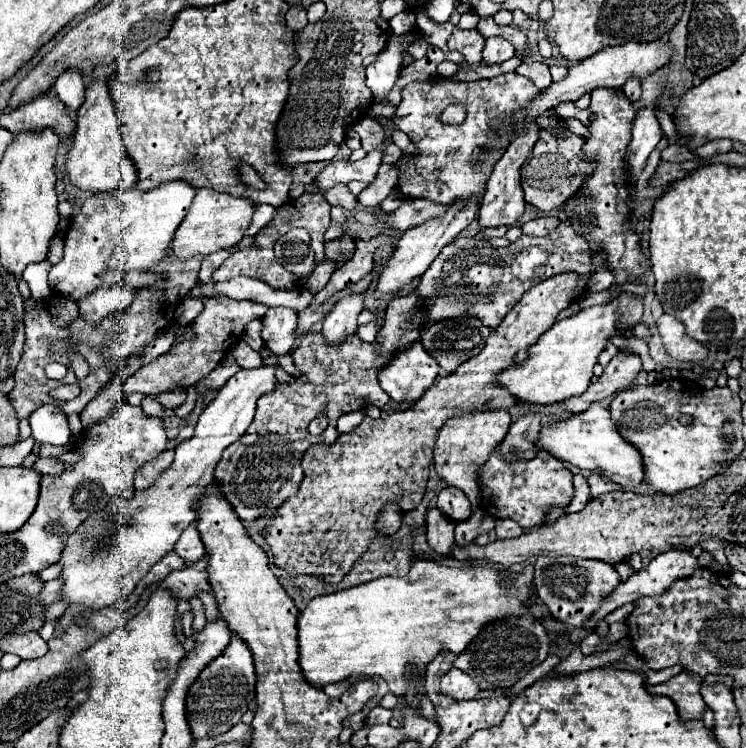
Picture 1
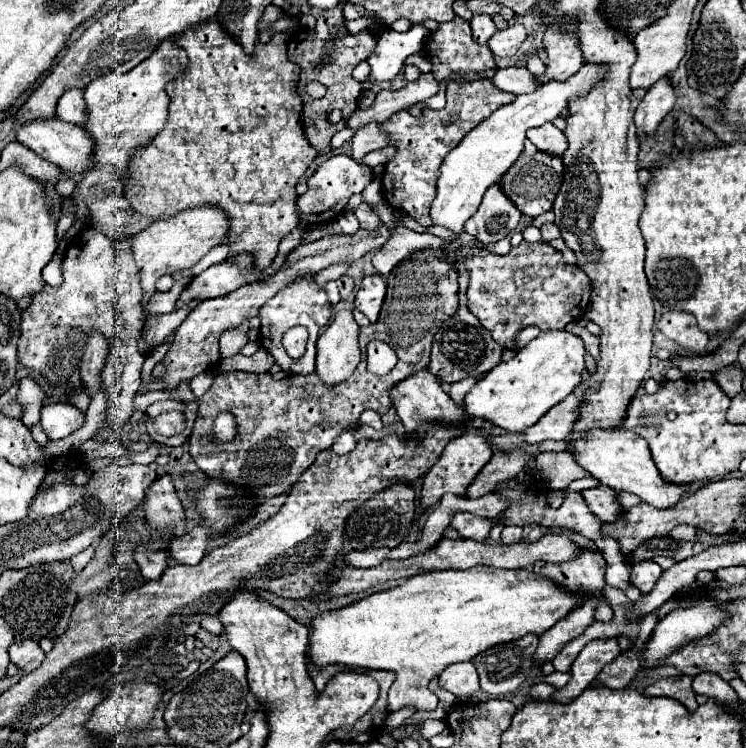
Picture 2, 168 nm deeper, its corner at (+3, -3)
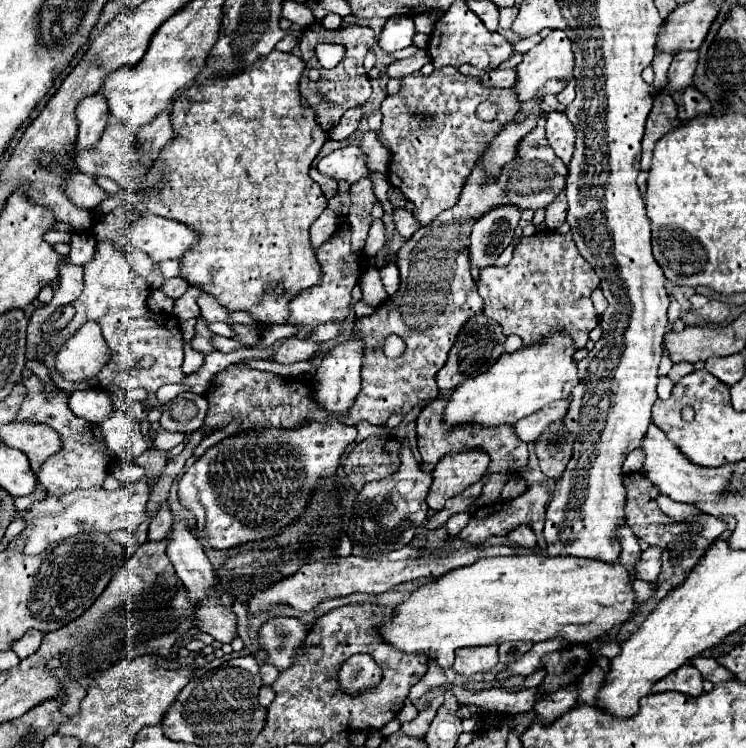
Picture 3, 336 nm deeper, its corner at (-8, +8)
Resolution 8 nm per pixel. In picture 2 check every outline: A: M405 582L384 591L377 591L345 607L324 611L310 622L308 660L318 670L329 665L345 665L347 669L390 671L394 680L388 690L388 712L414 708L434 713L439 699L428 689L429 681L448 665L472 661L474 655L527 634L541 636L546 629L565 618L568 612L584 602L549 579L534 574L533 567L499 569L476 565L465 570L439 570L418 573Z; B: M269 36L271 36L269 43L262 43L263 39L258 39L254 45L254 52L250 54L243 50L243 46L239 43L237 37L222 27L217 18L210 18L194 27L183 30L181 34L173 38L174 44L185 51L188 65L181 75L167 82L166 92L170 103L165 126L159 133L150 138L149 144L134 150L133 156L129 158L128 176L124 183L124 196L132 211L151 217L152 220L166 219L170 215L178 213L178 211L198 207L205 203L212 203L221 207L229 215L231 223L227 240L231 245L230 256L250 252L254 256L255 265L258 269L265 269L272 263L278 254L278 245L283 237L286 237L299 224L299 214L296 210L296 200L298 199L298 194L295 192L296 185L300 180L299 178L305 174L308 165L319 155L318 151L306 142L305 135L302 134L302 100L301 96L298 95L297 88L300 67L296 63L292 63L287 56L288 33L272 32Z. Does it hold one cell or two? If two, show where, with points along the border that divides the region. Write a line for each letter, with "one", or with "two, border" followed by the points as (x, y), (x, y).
A: one
B: one

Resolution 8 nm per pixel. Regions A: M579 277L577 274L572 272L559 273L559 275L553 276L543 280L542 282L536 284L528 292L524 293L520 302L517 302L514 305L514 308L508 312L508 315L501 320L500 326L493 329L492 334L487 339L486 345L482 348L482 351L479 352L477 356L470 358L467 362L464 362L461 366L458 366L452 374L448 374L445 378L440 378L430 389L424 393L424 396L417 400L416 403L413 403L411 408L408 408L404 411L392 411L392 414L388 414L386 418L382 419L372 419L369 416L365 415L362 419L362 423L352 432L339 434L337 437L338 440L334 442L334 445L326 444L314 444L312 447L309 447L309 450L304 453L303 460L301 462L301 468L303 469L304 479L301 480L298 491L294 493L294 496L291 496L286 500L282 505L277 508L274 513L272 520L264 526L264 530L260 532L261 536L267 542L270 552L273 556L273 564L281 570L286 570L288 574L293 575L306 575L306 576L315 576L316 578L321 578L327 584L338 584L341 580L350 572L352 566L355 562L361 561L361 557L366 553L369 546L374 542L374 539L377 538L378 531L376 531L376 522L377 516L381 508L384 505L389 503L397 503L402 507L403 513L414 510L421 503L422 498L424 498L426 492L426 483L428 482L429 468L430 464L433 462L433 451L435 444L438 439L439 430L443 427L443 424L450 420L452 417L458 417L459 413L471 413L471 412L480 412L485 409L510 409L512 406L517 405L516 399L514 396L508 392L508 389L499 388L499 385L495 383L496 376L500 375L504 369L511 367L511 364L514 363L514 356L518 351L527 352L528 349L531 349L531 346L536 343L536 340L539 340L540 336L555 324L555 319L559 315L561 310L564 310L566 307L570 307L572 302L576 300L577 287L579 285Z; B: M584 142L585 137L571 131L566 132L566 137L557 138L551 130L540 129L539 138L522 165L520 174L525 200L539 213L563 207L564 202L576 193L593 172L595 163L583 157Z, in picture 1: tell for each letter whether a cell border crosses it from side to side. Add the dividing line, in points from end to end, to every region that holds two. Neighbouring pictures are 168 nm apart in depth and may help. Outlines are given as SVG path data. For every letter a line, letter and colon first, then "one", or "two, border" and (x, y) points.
A: one
B: one

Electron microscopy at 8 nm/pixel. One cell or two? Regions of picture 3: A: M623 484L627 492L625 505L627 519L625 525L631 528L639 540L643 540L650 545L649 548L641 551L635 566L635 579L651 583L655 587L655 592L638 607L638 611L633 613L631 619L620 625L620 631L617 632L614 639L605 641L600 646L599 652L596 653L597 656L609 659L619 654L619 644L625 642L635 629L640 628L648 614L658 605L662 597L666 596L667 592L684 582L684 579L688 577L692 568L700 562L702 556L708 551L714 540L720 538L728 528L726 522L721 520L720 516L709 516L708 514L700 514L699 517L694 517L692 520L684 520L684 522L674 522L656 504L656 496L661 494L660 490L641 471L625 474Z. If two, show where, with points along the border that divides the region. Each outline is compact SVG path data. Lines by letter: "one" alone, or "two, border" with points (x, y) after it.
A: two, border (650, 546), (656, 545), (661, 550), (659, 573), (651, 583)

